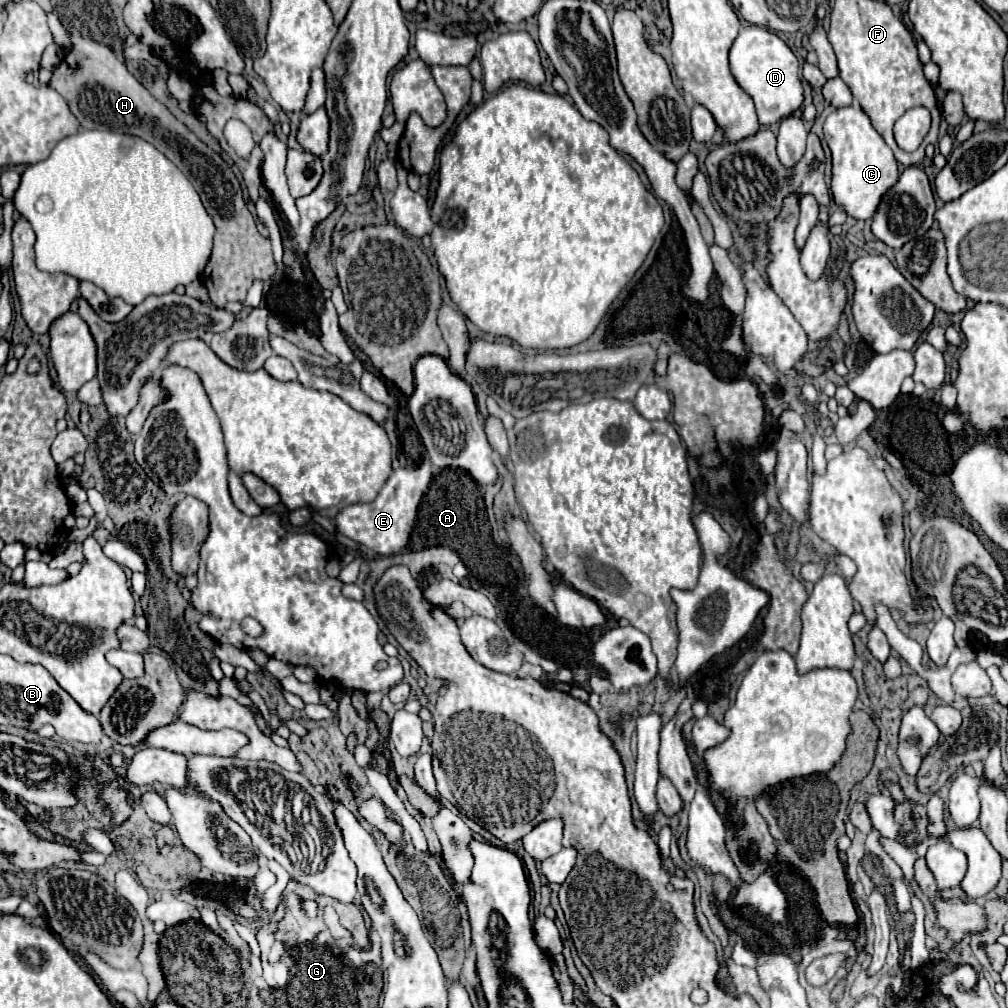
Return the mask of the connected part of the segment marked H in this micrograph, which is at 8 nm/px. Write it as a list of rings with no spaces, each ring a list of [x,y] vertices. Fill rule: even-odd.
[[[68,33],[68,39],[70,51],[54,69],[48,85],[66,99],[70,111],[84,129],[106,129],[140,137],[164,153],[184,173],[184,177],[198,191],[216,225],[212,257],[200,277],[208,289],[210,301],[216,307],[224,307],[230,301],[244,301],[254,279],[268,281],[274,277],[276,263],[272,257],[270,237],[262,237],[258,233],[230,165],[206,143],[202,143],[182,121],[178,121],[166,105],[154,99],[144,85],[126,71],[124,63],[116,59],[112,49],[92,39],[74,37],[72,33]]]

